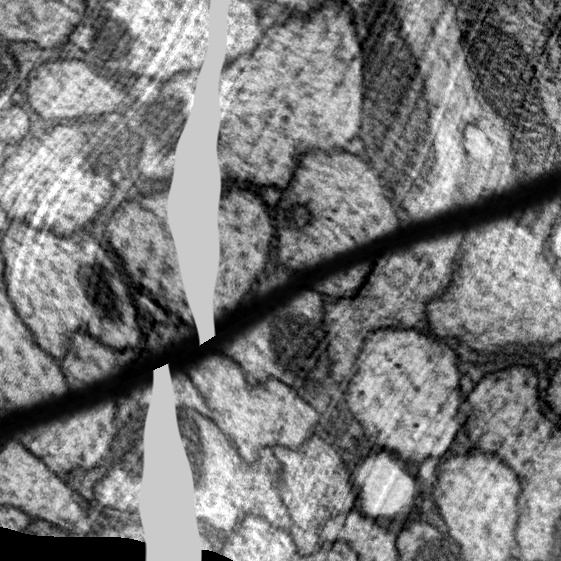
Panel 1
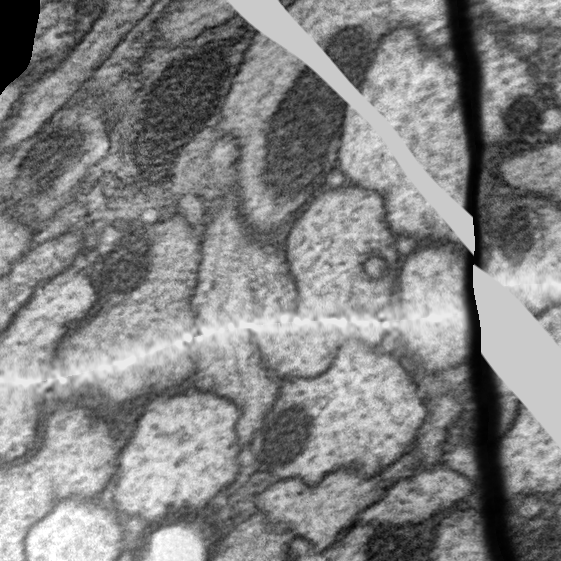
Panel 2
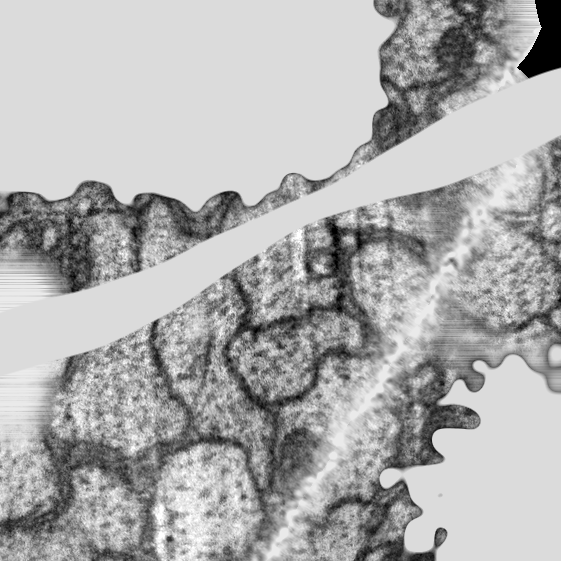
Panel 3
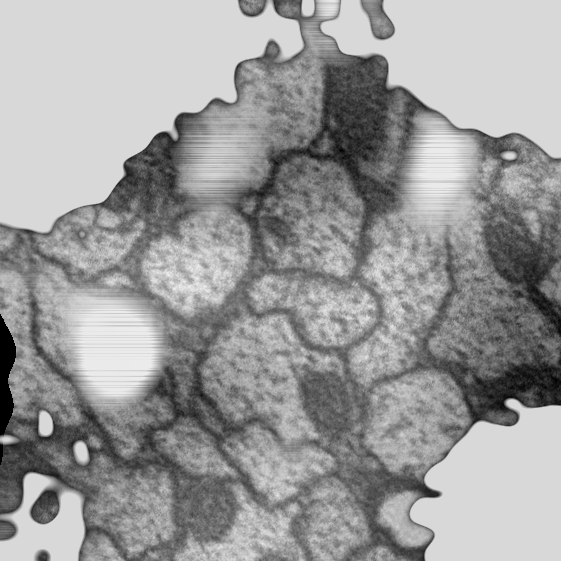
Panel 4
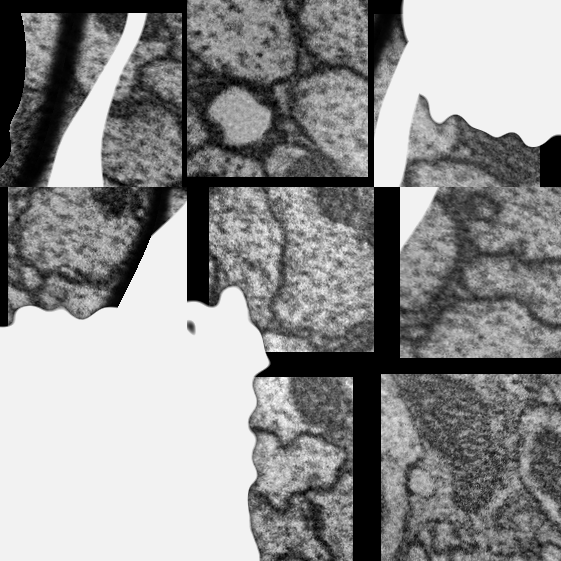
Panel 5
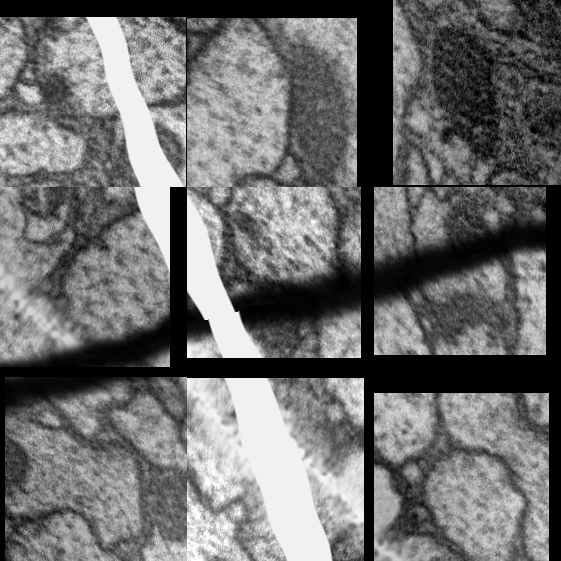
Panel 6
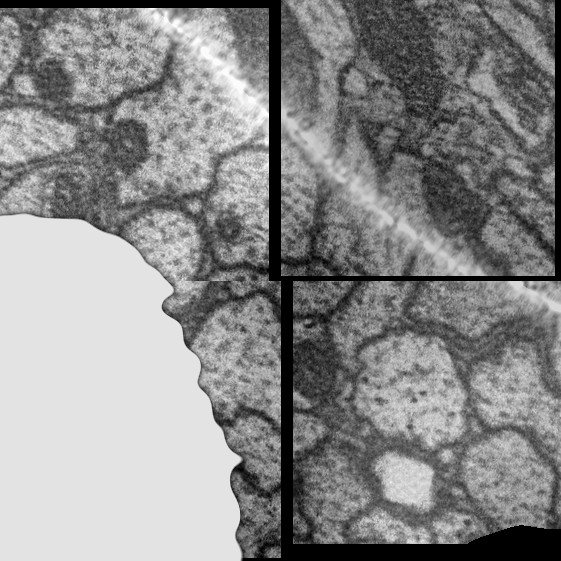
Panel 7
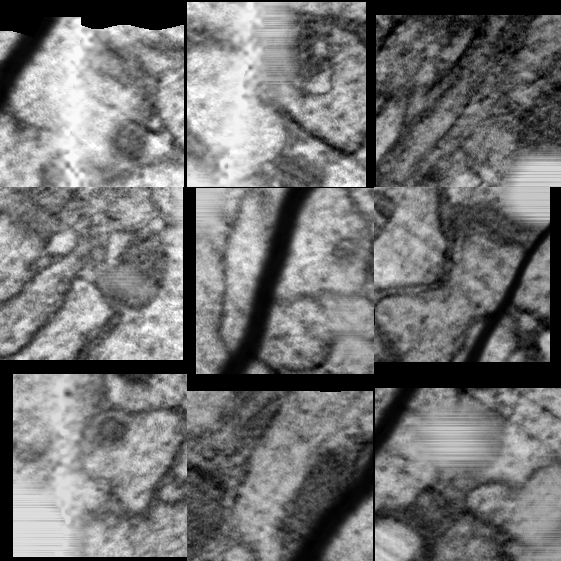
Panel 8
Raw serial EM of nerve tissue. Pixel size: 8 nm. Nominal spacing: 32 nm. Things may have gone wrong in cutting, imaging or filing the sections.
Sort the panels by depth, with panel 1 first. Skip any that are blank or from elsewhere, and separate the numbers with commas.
1, 5, 3, 2, 7, 8, 4, 6

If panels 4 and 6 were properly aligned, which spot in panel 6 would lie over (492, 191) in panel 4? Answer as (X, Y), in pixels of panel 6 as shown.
(453, 191)

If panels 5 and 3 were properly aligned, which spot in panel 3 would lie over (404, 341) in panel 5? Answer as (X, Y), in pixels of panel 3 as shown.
(406, 415)

